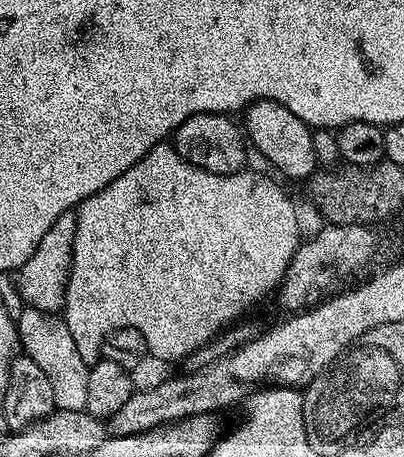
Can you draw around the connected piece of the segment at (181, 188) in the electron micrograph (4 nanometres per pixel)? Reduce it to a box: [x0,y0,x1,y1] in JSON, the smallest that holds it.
[62,144,302,362]

